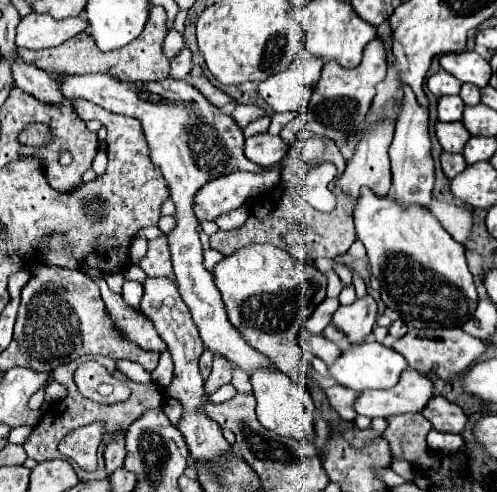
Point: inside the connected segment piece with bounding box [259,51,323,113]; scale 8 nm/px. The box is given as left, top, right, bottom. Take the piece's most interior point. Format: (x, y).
(290, 90)

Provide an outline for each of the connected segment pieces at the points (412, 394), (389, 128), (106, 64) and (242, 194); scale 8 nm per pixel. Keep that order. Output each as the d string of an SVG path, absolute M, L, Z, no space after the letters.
M407 369L393 389L363 391L355 401L355 411L365 417L393 417L403 413L421 413L435 395L433 381L419 371Z
M379 119L377 123L373 123L363 133L363 139L357 143L357 149L355 149L353 159L347 161L345 173L337 179L337 187L339 189L343 189L345 193L353 195L355 199L359 197L361 187L369 187L375 195L381 195L381 197L389 193L389 187L391 187L391 165L389 165L387 149L391 145L393 131L395 131L395 121L393 119Z
M153 7L149 21L143 29L143 33L131 41L131 45L125 45L115 51L101 51L95 41L91 41L91 35L79 33L73 39L65 41L59 47L51 49L41 49L41 51L31 51L31 49L19 49L19 57L37 65L39 69L47 71L51 77L59 75L77 75L77 73L109 73L119 77L121 81L161 81L169 77L169 61L163 55L163 39L167 35L167 15L163 7Z
M277 165L265 167L259 173L235 171L231 175L223 175L211 179L197 191L193 211L201 221L205 219L215 221L221 213L241 207L245 199L261 195L267 189L273 189L277 183L279 183Z

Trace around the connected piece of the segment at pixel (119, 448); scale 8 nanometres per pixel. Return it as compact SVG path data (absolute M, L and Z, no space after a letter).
M117 431L111 441L105 445L105 465L107 465L107 471L113 473L115 469L119 469L123 465L123 459L125 459L125 439L123 439L123 433Z

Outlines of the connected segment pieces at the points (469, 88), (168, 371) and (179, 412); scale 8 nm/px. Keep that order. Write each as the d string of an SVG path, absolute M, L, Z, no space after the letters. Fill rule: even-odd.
M465 83L465 85L461 87L459 97L465 101L465 105L477 105L477 103L481 101L481 91L479 91L479 87L475 87L475 85L471 85L471 83Z
M163 351L161 359L159 359L159 365L157 365L157 369L151 373L151 377L153 377L155 385L159 385L161 389L165 389L165 387L171 383L171 379L173 379L173 363L171 363L169 351Z
M169 399L169 401L163 403L163 411L167 413L169 421L177 427L179 425L179 419L183 417L183 405L179 405L179 401L175 401L175 399ZM165 405L167 405L167 409L165 409Z

